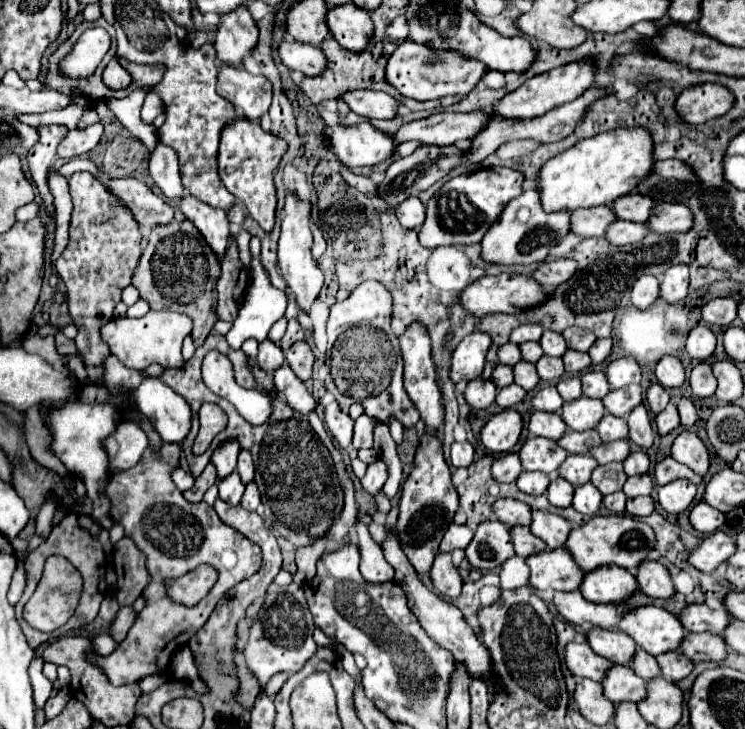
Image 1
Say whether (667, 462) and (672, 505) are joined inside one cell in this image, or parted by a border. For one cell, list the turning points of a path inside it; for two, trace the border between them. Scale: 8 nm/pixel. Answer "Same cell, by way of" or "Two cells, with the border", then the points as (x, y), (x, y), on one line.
Two cells, with the border (659, 486), (667, 485), (668, 483), (671, 483), (672, 481), (677, 481), (678, 479), (687, 479), (697, 484)

